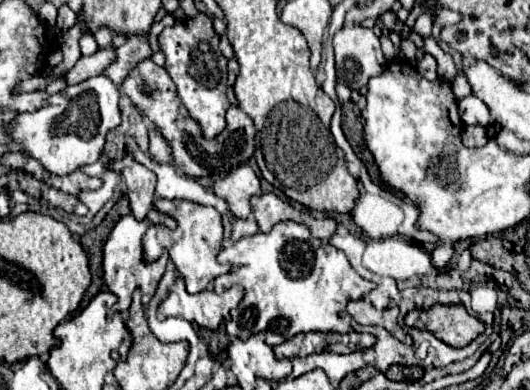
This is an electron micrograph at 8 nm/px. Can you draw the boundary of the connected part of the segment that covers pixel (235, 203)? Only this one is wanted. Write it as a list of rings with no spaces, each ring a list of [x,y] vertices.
[[[240,165],[214,183],[214,193],[228,203],[230,211],[238,219],[246,219],[252,213],[250,197],[262,193],[260,179],[250,165]]]

